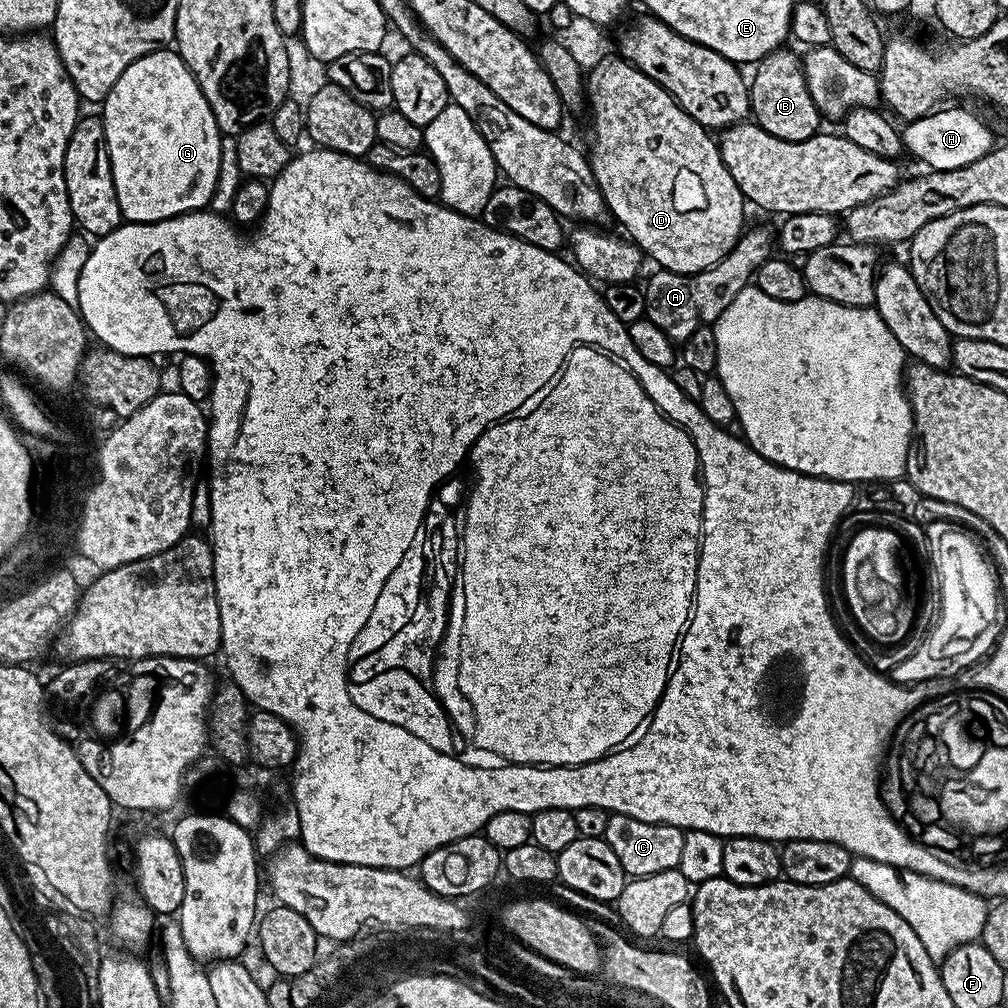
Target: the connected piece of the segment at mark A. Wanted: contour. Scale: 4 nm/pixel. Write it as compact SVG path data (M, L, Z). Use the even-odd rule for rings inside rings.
M752 228L741 235L739 242L710 270L702 270L694 274L678 274L677 272L665 272L656 270L649 278L648 284L643 285L646 294L645 317L662 334L666 334L674 342L683 342L694 334L694 330L705 326L715 325L716 320L738 298L738 294L753 283L758 266L762 262L773 259L774 256L774 232L768 228Z

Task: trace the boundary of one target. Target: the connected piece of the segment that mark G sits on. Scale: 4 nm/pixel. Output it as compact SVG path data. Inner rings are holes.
M151 52L130 62L130 66L122 70L122 78L114 82L110 94L104 99L102 119L114 190L118 194L120 215L125 221L153 224L209 207L218 178L222 133L214 122L214 114L210 110L210 102L206 102L206 94L202 94L194 74L190 74L179 52Z

